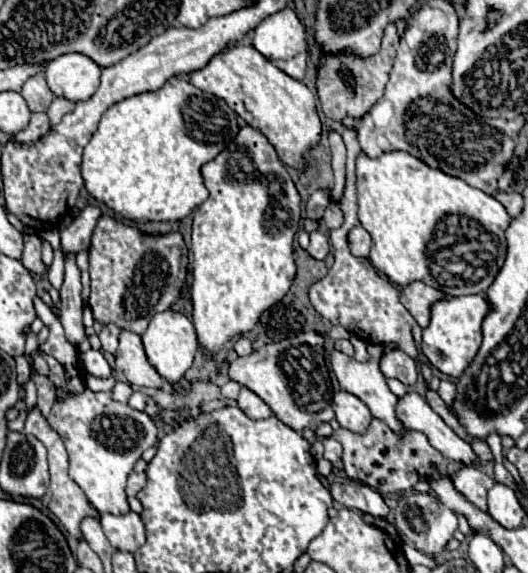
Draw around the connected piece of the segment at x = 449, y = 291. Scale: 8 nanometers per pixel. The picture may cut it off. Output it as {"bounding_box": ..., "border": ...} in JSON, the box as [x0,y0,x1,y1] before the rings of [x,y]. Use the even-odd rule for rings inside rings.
{"bounding_box":[356,151,510,295],"border":[[[388,151],[376,159],[360,153],[356,159],[356,177],[358,217],[362,227],[372,235],[370,261],[378,271],[382,271],[400,287],[412,281],[424,281],[426,285],[432,285],[446,295],[486,293],[502,265],[506,249],[504,231],[510,223],[506,209],[494,197],[482,193],[480,189],[472,189],[458,177],[428,167],[426,163],[422,163],[422,159],[414,159],[414,155],[410,155],[408,151]],[[450,213],[476,219],[486,233],[498,239],[498,253],[488,253],[488,257],[482,255],[482,263],[466,263],[462,273],[452,273],[444,267],[432,273],[430,261],[426,257],[426,245],[432,239],[436,223]]]}

